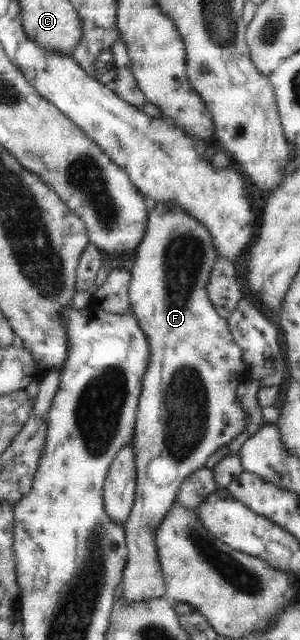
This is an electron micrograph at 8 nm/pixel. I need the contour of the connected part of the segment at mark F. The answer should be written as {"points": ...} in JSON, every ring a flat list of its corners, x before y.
{"points":[[158,201,151,203,149,216,147,219,147,228,144,232,142,241,136,249,136,262,133,262,133,267,130,273,129,282,129,303,131,309,136,316,136,320,140,322,140,329,144,330,144,334,149,339,149,362,146,368,145,376,142,382,142,393,137,405,135,428,133,431,133,452,135,453,136,464,136,485,134,503,129,515,129,518,123,523,124,532,126,532,126,547,128,548,128,561,123,571,123,578,120,585,120,593,127,604,147,599,162,598,165,595,165,581,163,578,162,568,159,562,159,554,155,546,156,528,168,513,168,510,176,501,176,496,180,485,186,477,194,473,197,469,203,467,208,461,208,457,223,445,231,442,238,434,241,434,247,426,247,411,241,407,238,402,238,384,248,378,249,368,243,362,241,347,233,341,232,331,228,328,226,318,220,317,214,306,209,301,206,287,210,278,210,272,218,257,217,249,214,247,210,232,196,218,188,215,184,209,176,205,173,201]]}

